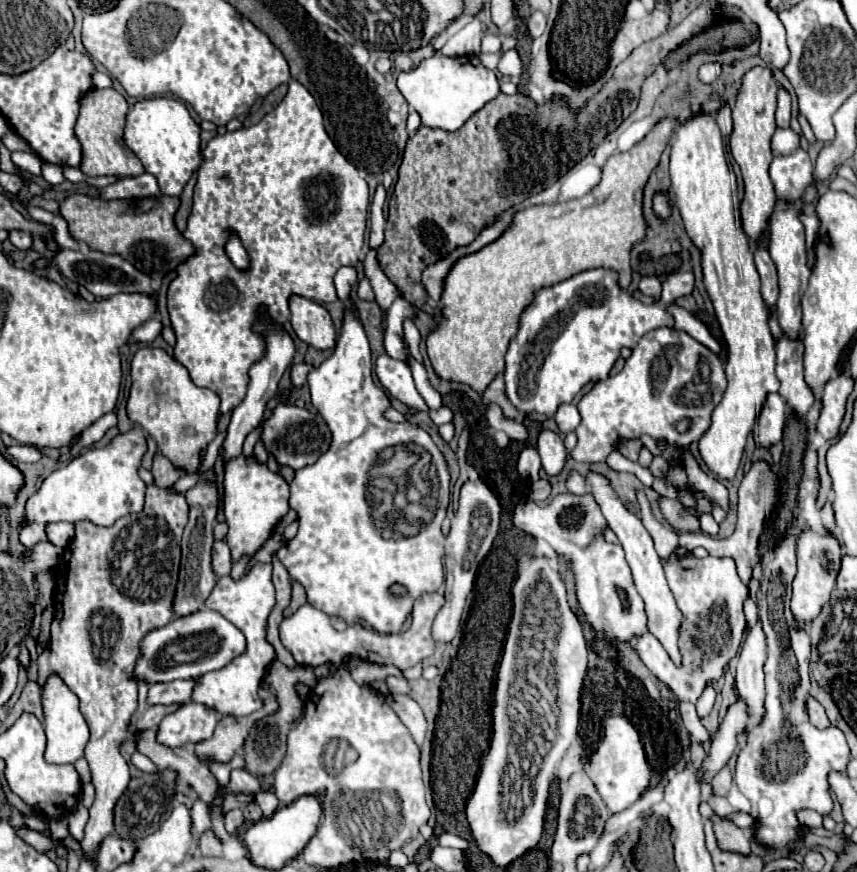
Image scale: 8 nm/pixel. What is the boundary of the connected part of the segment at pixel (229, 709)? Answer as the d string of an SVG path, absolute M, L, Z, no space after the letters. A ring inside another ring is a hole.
M272 563L253 564L253 568L243 574L239 580L233 580L231 576L221 576L211 592L211 596L205 600L205 606L225 616L231 624L235 624L247 640L247 650L231 660L225 668L203 674L193 688L191 700L211 706L223 716L247 716L263 706L263 700L259 698L259 686L263 682L263 676L269 668L269 664L275 660L275 650L267 642L267 616L275 606L275 591L272 583Z

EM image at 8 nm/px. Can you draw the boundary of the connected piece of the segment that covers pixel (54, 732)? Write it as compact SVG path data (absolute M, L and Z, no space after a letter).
M51 676L43 690L43 712L45 712L45 732L47 732L47 750L45 760L51 764L73 764L83 756L83 748L89 740L87 722L79 712L77 696L57 678Z

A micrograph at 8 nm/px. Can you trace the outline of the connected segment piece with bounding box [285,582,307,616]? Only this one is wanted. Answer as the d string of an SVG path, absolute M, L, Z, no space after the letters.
M293 584L293 598L291 598L291 604L287 606L287 610L285 610L285 616L291 616L291 614L295 614L303 604L307 602L307 594L305 594L305 590L301 588L301 584Z

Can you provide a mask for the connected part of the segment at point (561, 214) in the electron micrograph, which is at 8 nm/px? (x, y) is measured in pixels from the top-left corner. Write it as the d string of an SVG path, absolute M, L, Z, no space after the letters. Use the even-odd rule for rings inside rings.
M661 120L641 144L607 160L607 164L603 166L601 182L589 194L575 200L567 200L563 204L541 204L517 212L513 226L499 240L485 246L477 254L461 258L453 266L445 280L443 298L439 302L439 326L427 338L429 360L441 378L469 384L479 394L483 394L489 382L505 368L507 344L517 332L519 314L525 310L525 306L533 302L535 290L543 286L553 286L591 268L617 270L621 286L627 288L631 284L631 248L647 234L647 224L643 218L643 190L649 180L649 174L657 168L659 158L671 136L675 134L677 126L679 120Z

